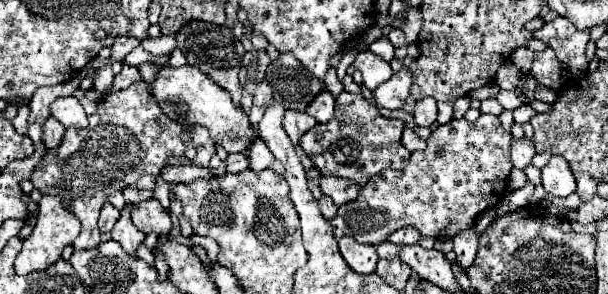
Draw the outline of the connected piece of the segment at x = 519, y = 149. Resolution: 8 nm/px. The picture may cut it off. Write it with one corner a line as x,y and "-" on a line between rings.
513,138
511,140
511,160
513,160
513,166
515,168
527,168
531,164
531,158
535,154
535,146
533,146
533,140
531,138

